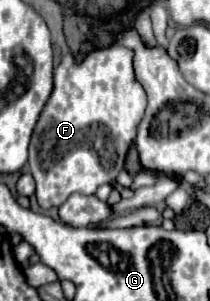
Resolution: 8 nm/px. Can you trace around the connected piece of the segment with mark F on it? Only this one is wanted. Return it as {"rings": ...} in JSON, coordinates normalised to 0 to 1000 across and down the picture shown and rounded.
{"rings":[[[543,146],[543,153],[514,153],[514,159],[438,166],[390,206],[343,206],[343,186],[305,186],[305,193],[286,199],[286,213],[257,226],[257,292],[248,292],[248,319],[229,326],[229,346],[210,352],[210,365],[200,365],[200,379],[190,379],[190,399],[181,399],[171,425],[162,425],[152,465],[143,465],[143,525],[133,525],[133,545],[143,545],[143,571],[152,571],[162,598],[171,598],[171,658],[181,658],[181,678],[219,698],[219,691],[305,678],[305,664],[324,664],[324,651],[352,645],[352,638],[448,645],[467,618],[486,618],[486,611],[533,611],[533,605],[552,598],[552,585],[590,565],[590,525],[600,525],[610,485],[629,478],[629,465],[638,465],[638,452],[648,452],[648,419],[657,419],[657,405],[667,405],[676,385],[686,385],[686,359],[695,359],[695,312],[686,312],[676,286],[657,279],[657,266],[638,259],[629,166]]]}

